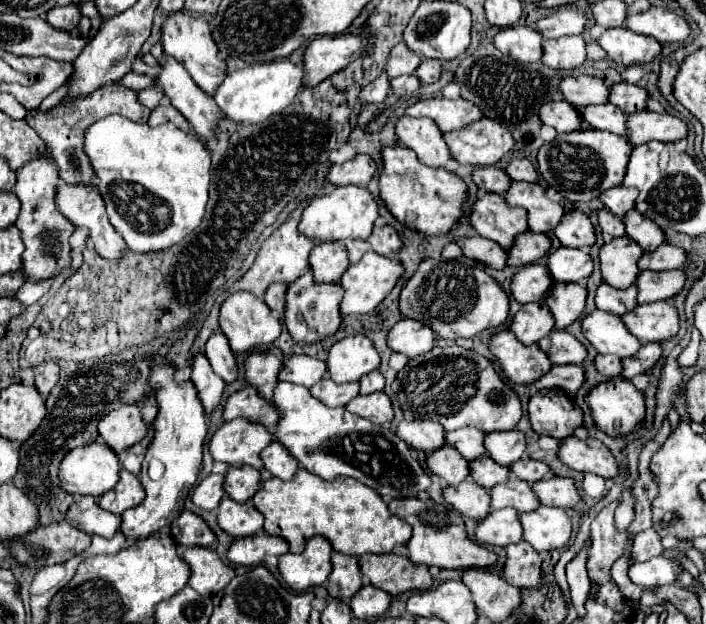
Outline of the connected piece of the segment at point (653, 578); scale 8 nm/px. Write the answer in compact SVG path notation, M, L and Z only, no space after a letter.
M656 556L656 558L650 558L648 562L632 564L628 570L628 576L634 584L640 584L640 586L666 586L678 580L680 572L682 572L680 560Z

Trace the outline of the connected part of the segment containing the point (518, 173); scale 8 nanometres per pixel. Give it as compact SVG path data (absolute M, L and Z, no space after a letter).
M516 158L508 164L506 168L506 174L512 178L512 180L526 180L526 182L536 182L538 180L538 172L536 168L532 166L530 160L526 158Z

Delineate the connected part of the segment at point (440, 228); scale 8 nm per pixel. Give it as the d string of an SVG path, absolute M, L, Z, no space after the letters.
M400 144L382 148L378 192L382 204L400 224L418 230L426 236L446 234L460 218L462 206L466 202L466 184L460 176L444 168L424 166L410 148L404 148Z

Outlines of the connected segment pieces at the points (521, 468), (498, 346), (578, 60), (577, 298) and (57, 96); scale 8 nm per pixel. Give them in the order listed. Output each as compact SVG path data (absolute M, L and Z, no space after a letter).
M528 458L528 460L518 460L518 462L510 464L510 472L512 472L516 478L520 478L520 480L524 480L524 482L528 482L528 484L544 478L544 474L546 474L548 470L550 470L550 468L548 468L544 462L538 462L538 460L532 460L532 458Z
M498 330L490 338L490 352L498 360L504 376L516 384L534 384L552 366L538 344L526 346L510 330Z
M562 36L556 40L544 40L542 64L550 68L572 70L582 66L586 60L586 44L582 36Z
M576 282L576 284L552 284L548 296L546 296L546 304L554 316L556 328L562 330L568 324L572 324L584 310L586 306L586 286L584 282Z
M65 83L58 90L46 97L40 104L38 110L40 110L40 112L47 112L52 109L66 97L68 91L68 83Z

